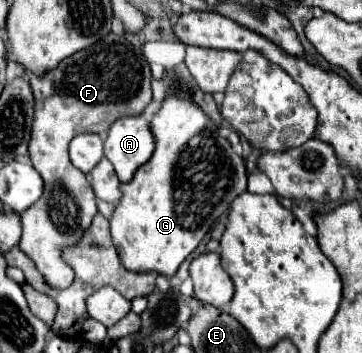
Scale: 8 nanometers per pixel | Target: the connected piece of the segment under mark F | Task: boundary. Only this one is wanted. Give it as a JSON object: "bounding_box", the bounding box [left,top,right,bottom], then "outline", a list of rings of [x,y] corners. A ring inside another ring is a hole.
{"bounding_box":[19,33,151,287],"outline":[[[109,33],[97,43],[93,43],[91,47],[83,49],[81,53],[75,53],[65,61],[61,61],[57,69],[47,71],[43,77],[35,77],[33,73],[27,73],[25,79],[29,79],[35,97],[35,119],[33,119],[31,141],[29,141],[29,157],[33,161],[33,167],[43,177],[45,191],[41,199],[21,215],[23,235],[19,247],[35,261],[37,269],[43,273],[45,281],[51,287],[69,287],[73,281],[73,269],[61,259],[61,247],[67,247],[81,239],[83,231],[91,225],[91,219],[97,215],[97,199],[87,175],[71,165],[67,147],[75,135],[93,133],[93,131],[105,133],[113,121],[143,113],[143,109],[151,103],[151,71],[139,47],[131,45],[125,37]]]}

